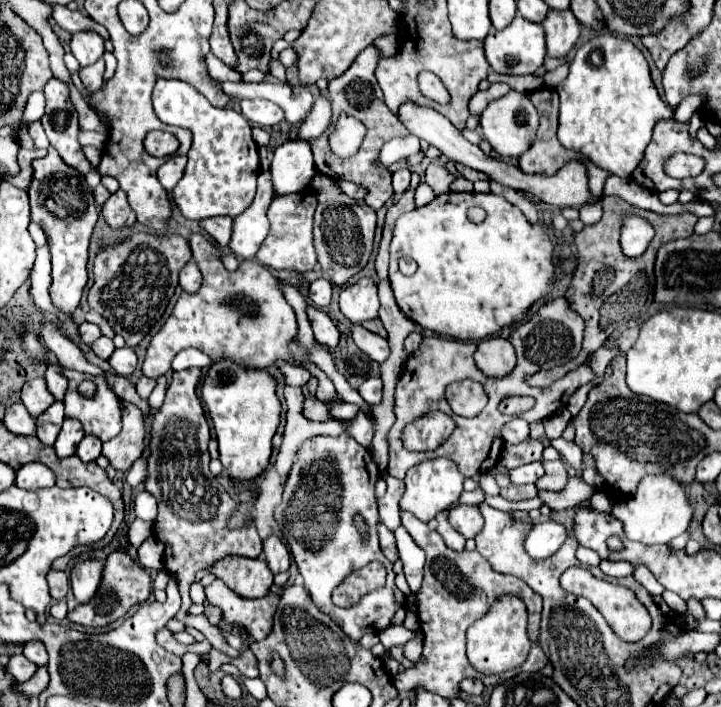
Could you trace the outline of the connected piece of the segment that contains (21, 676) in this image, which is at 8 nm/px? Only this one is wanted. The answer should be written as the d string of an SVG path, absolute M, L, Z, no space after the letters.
M21 653L9 657L7 671L9 671L9 673L15 677L15 681L19 681L19 683L27 681L27 679L35 673L35 669L37 669L37 665L31 663L31 661L27 661L25 655L21 655Z

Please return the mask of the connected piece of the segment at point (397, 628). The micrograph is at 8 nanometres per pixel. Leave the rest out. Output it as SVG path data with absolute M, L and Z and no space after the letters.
M389 625L387 629L383 629L383 631L379 633L385 651L387 651L389 647L393 647L393 645L405 645L405 643L407 643L411 637L415 637L415 635L417 635L417 631L409 631L409 629L405 629L405 627L401 627L401 625Z

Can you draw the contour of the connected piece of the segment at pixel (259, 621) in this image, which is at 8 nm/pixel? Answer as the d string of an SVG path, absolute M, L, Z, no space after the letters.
M215 580L205 587L205 595L210 604L223 611L223 621L245 625L251 631L251 641L265 639L265 635L271 631L271 619L279 597L275 593L269 593L263 599L243 599L235 595L223 581Z

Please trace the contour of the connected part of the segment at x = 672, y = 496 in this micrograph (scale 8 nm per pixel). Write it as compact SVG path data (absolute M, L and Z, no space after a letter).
M647 475L641 479L635 497L625 499L623 503L615 505L611 515L621 519L627 539L639 541L643 545L665 545L673 537L687 531L693 509L687 501L683 485L679 485L667 475Z

